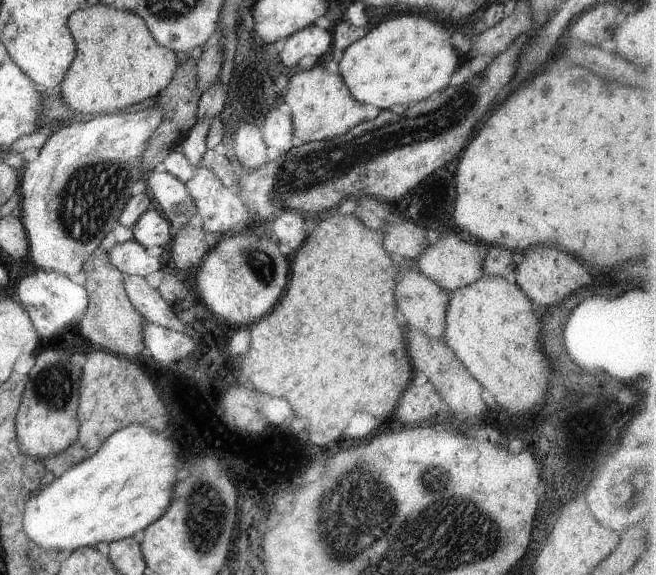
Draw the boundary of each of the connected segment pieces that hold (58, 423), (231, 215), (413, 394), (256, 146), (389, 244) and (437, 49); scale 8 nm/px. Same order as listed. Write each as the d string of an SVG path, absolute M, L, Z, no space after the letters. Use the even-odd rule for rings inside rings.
M54 348L40 350L40 354L37 351L35 359L16 415L15 433L20 452L42 460L66 452L66 448L78 440L77 408L82 368L70 362L70 352Z
M198 167L197 169L196 176L188 180L185 185L197 206L197 212L200 213L206 232L216 232L216 234L227 236L238 234L243 229L250 228L257 223L256 217L248 213L248 208L238 196L236 185L226 188L210 168Z
M430 381L421 387L410 384L396 405L396 418L405 427L419 427L438 419L442 400Z
M241 120L233 140L233 160L245 169L255 171L269 163L267 145L263 140L260 127Z
M390 218L388 228L384 231L383 246L389 254L399 254L412 261L428 250L428 240L424 228L414 222Z
M402 14L398 18L381 22L376 28L371 28L364 38L350 44L339 58L339 74L352 98L362 104L372 104L382 109L389 109L394 104L410 106L450 86L450 76L458 68L458 57L461 55L453 46L451 37L452 33L434 20Z

